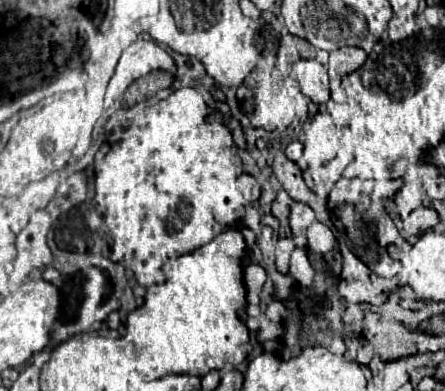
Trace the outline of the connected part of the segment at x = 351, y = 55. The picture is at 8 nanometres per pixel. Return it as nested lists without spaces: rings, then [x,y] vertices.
[[[340,48],[332,50],[328,58],[328,74],[330,78],[344,78],[354,72],[366,60],[366,52],[360,48]]]

